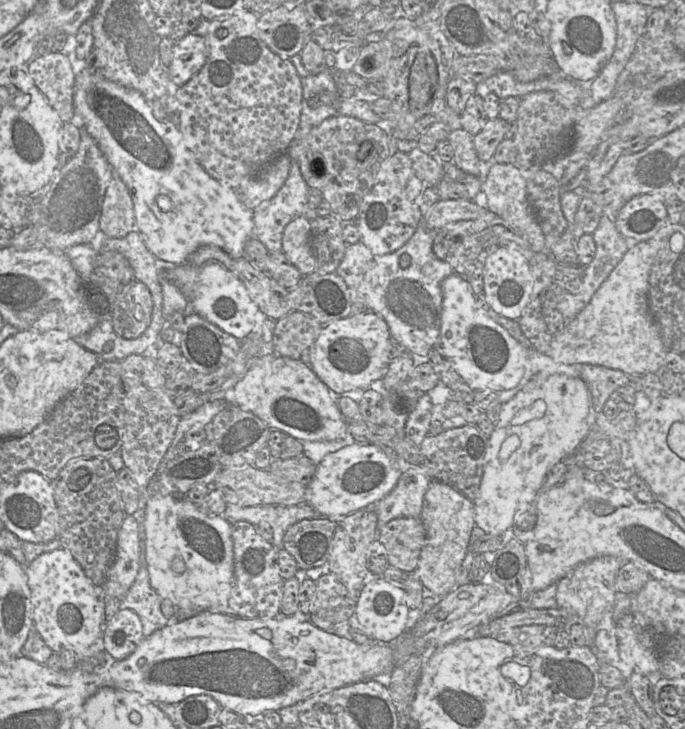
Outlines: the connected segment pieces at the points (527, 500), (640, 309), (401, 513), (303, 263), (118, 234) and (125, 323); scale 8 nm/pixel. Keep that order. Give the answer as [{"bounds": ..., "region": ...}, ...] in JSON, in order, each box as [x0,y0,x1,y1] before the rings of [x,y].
[{"bounds":[474,373,591,534],"region":[[[536,373],[509,401],[502,403],[500,418],[489,437],[478,496],[474,500],[475,525],[487,534],[501,534],[511,528],[518,514],[535,505],[550,469],[571,453],[589,432],[588,414],[591,400],[580,377],[564,374]]]},{"bounds":[547,241,666,375],"region":[[[649,241],[632,242],[619,263],[610,272],[608,277],[602,282],[600,287],[596,290],[588,304],[574,317],[572,320],[566,322],[566,325],[561,333],[553,336],[550,348],[547,355],[557,363],[564,365],[571,364],[593,364],[600,365],[607,368],[622,371],[627,374],[644,375],[646,373],[657,373],[663,366],[663,360],[666,349],[661,340],[658,328],[650,316],[648,310],[648,277],[650,269],[650,243]]]},{"bounds":[375,467,431,532],"region":[[[410,467],[403,472],[395,487],[375,503],[378,532],[392,519],[419,518],[430,482],[431,480],[418,468]]]},{"bounds":[282,216,316,276],"region":[[[299,216],[290,221],[283,232],[282,252],[302,276],[316,269],[316,260],[310,246],[310,230],[310,220]]]},{"bounds":[100,176,136,238],"region":[[[114,176],[106,190],[100,216],[100,231],[108,238],[123,238],[136,230],[134,204],[126,184]]]},{"bounds":[109,281,153,339],"region":[[[134,281],[125,288],[122,297],[109,308],[115,333],[124,339],[136,339],[151,323],[153,299],[148,287]]]}]

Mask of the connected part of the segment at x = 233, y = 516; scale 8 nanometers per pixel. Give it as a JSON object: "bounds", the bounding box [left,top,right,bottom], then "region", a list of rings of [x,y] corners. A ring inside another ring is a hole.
{"bounds":[223,503,323,548],"region":[[[308,503],[300,505],[258,505],[238,506],[228,504],[223,517],[234,524],[238,521],[248,521],[254,526],[261,522],[267,522],[273,529],[272,544],[276,548],[283,547],[283,538],[287,529],[303,520],[316,517],[323,517]]]}

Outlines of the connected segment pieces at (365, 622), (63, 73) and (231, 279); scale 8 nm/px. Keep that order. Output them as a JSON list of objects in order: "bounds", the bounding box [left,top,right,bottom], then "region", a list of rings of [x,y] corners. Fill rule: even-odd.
[{"bounds":[355,576,409,643],"region":[[[369,576],[356,602],[355,615],[374,641],[389,643],[407,629],[409,607],[405,590],[387,582],[382,576]]]},{"bounds":[28,52,76,122],"region":[[[61,52],[40,56],[29,63],[28,72],[62,122],[70,122],[75,115],[76,75],[69,58]]]},{"bounds":[189,262,261,340],"region":[[[206,262],[199,268],[195,290],[189,300],[190,309],[222,331],[243,340],[255,327],[257,313],[261,310],[250,297],[244,283],[221,263]]]}]

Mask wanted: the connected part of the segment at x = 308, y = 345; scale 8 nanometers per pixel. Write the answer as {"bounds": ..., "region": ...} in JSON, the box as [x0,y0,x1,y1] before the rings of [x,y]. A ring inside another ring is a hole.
{"bounds":[274,310,323,364],"region":[[[298,310],[274,321],[274,352],[309,364],[313,344],[323,325],[312,315]]]}

